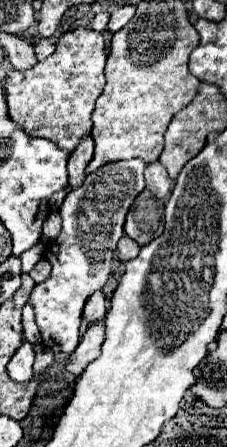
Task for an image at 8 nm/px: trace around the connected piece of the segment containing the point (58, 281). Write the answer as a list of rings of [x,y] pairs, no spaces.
[[[129,159],[129,161],[117,161],[117,163],[103,165],[95,173],[89,173],[85,183],[77,191],[69,193],[65,197],[61,209],[59,209],[61,219],[63,219],[63,229],[61,229],[57,239],[47,243],[47,249],[45,249],[45,259],[53,267],[51,275],[43,283],[35,285],[35,289],[29,297],[29,303],[35,307],[35,321],[37,321],[37,327],[41,331],[43,345],[53,351],[55,361],[65,361],[77,349],[83,305],[95,289],[103,289],[103,285],[107,283],[107,279],[113,271],[115,249],[117,249],[117,241],[123,237],[123,221],[125,221],[125,215],[127,215],[127,209],[131,207],[135,197],[145,189],[145,183],[143,183],[145,165],[147,163],[139,161],[139,159]]]

